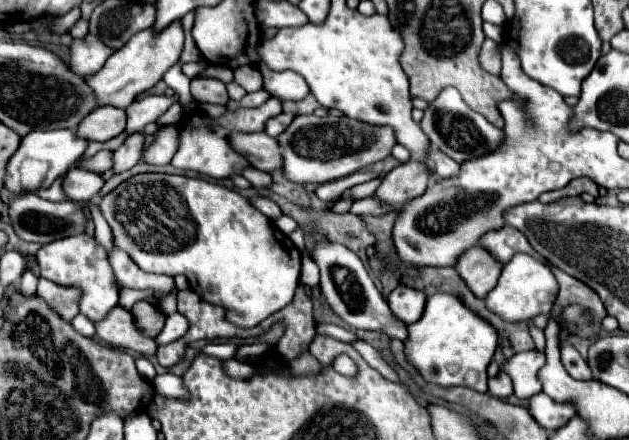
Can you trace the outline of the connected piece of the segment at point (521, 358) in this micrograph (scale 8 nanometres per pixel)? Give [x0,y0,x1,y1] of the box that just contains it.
[502,350,546,398]

